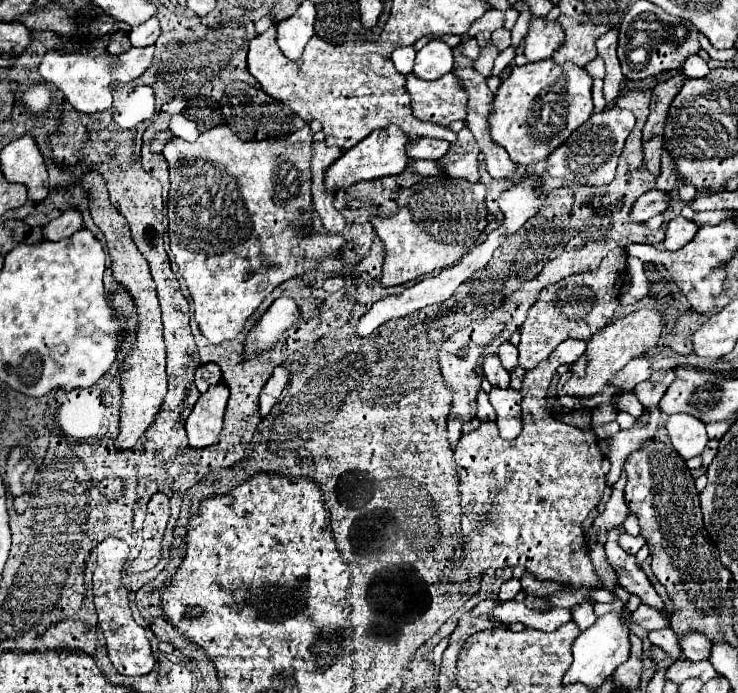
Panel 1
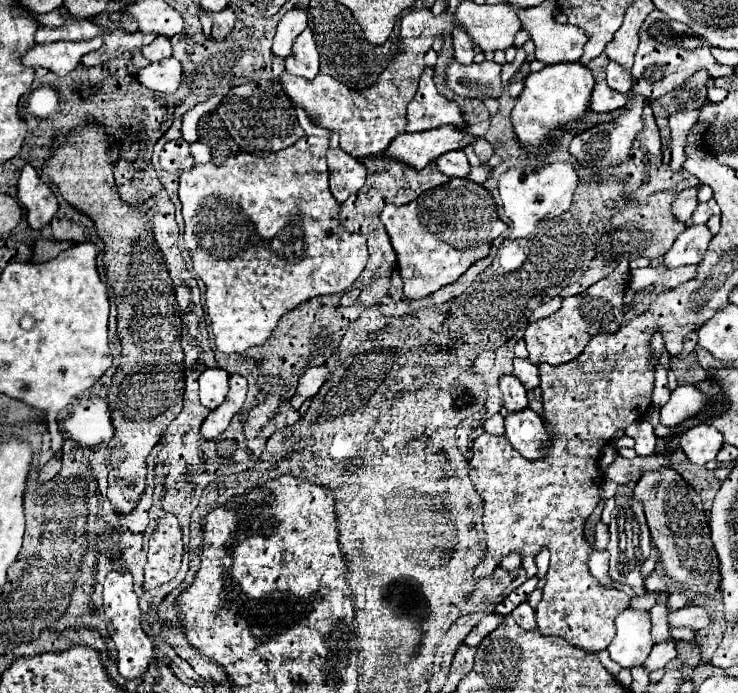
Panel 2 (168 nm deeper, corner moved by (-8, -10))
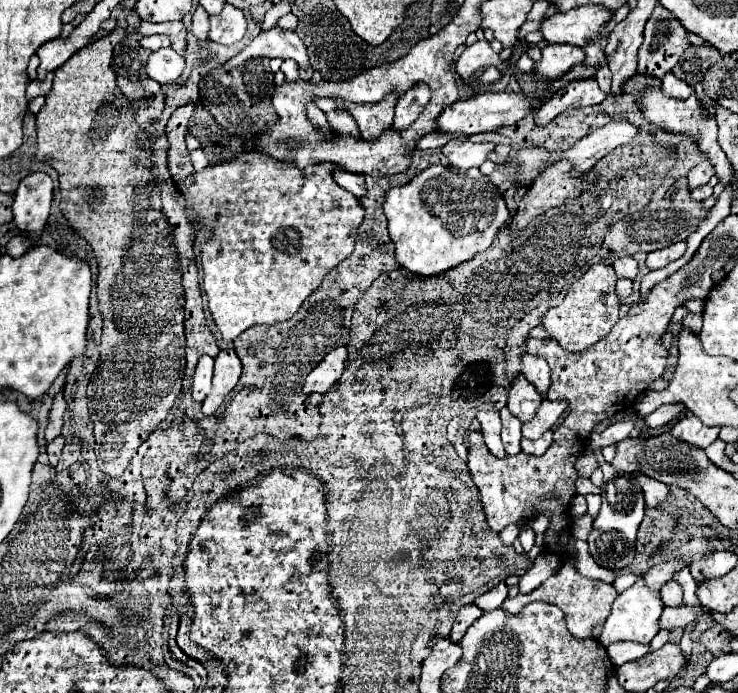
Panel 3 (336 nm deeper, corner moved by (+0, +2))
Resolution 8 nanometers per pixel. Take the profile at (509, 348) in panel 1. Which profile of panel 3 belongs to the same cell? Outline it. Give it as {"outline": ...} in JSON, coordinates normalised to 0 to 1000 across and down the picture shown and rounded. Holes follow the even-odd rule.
{"outline":[[[709,511],[706,514],[706,531],[709,531],[709,543],[728,560],[730,569],[738,569],[744,563],[747,537],[744,537],[744,528],[736,517]]]}

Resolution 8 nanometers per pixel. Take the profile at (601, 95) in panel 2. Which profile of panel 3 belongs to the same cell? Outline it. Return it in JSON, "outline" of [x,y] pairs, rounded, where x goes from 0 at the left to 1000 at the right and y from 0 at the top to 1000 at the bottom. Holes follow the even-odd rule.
{"outline":[[[806,113],[776,115],[730,156],[730,162],[725,165],[725,173],[733,182],[733,179],[741,179],[744,173],[749,173],[755,165],[760,165],[768,156],[804,153],[817,144],[820,144],[820,133],[812,127]]]}

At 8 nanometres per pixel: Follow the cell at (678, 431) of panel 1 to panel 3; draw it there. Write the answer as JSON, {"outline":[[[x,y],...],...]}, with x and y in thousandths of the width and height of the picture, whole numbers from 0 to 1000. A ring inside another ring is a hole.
{"outline":[[[931,600],[925,606],[920,606],[912,618],[909,618],[909,626],[917,632],[917,635],[925,635],[936,644],[944,644],[944,646],[958,646],[963,638],[972,635],[972,626],[974,626],[974,618],[961,618],[955,615],[944,600]]]}

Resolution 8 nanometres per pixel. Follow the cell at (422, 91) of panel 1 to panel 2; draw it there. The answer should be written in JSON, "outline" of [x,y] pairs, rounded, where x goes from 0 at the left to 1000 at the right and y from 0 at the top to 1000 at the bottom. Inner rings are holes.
{"outline":[[[579,98],[570,107],[568,130],[562,141],[551,153],[551,182],[549,190],[576,190],[584,185],[595,185],[600,179],[627,182],[630,170],[619,147],[600,141],[587,118],[587,101]]]}

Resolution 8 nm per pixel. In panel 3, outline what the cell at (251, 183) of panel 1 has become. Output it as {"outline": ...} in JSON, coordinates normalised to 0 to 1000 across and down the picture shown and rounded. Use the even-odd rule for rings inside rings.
{"outline":[[[340,216],[262,248],[243,266],[243,274],[259,289],[262,326],[286,332],[283,346],[272,355],[275,418],[302,491],[318,491],[329,476],[348,468],[367,470],[392,462],[411,433],[435,413],[440,395],[478,364],[484,329],[495,306],[476,277],[454,266],[449,248],[449,234],[405,245],[397,237],[378,237],[378,231]]]}

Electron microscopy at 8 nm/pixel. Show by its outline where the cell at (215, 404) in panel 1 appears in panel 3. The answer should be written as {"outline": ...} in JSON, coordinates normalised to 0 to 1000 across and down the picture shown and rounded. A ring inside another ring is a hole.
{"outline":[[[299,505],[291,517],[291,543],[289,543],[289,563],[275,577],[272,595],[278,600],[286,600],[299,586],[302,574],[318,560],[321,548],[327,543],[327,522],[318,511],[318,505]]]}

